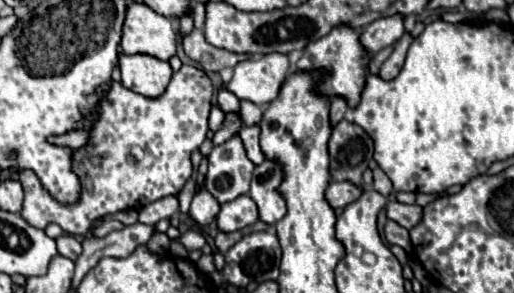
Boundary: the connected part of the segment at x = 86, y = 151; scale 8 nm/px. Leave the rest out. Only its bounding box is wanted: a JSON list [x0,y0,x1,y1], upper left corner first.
[20,65,212,235]

